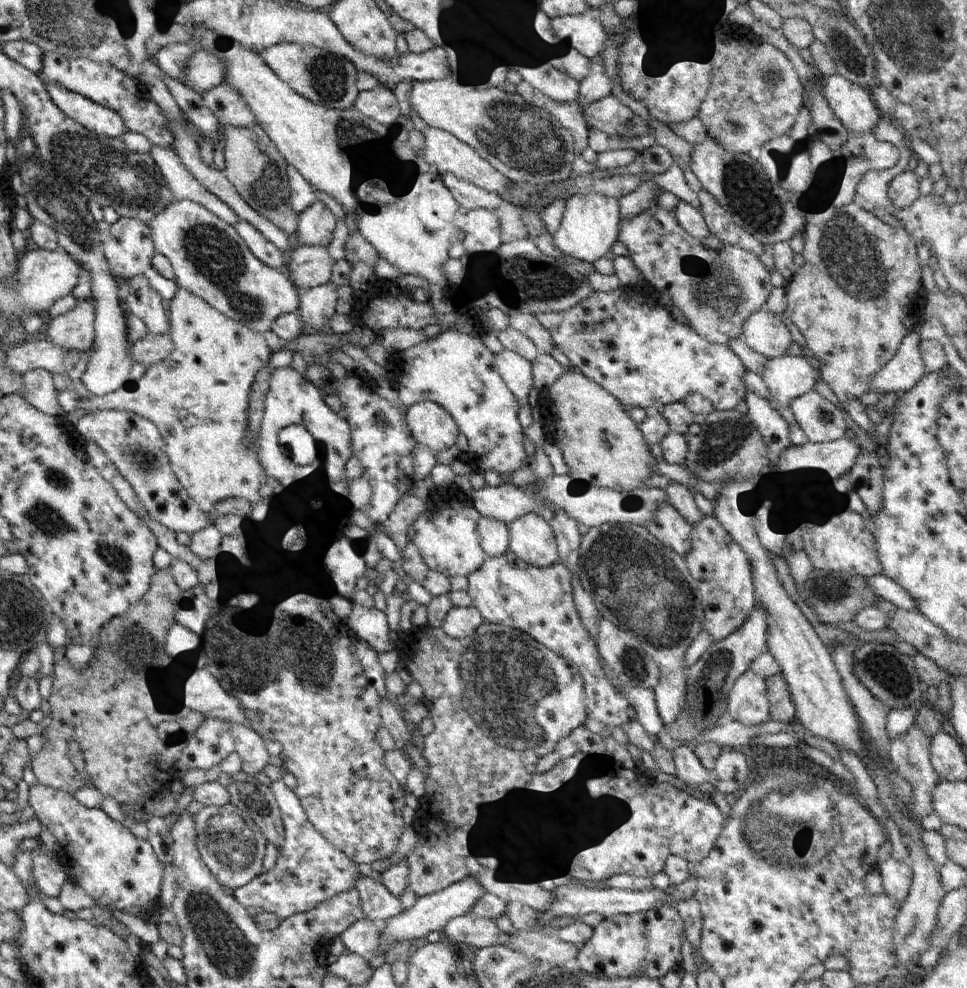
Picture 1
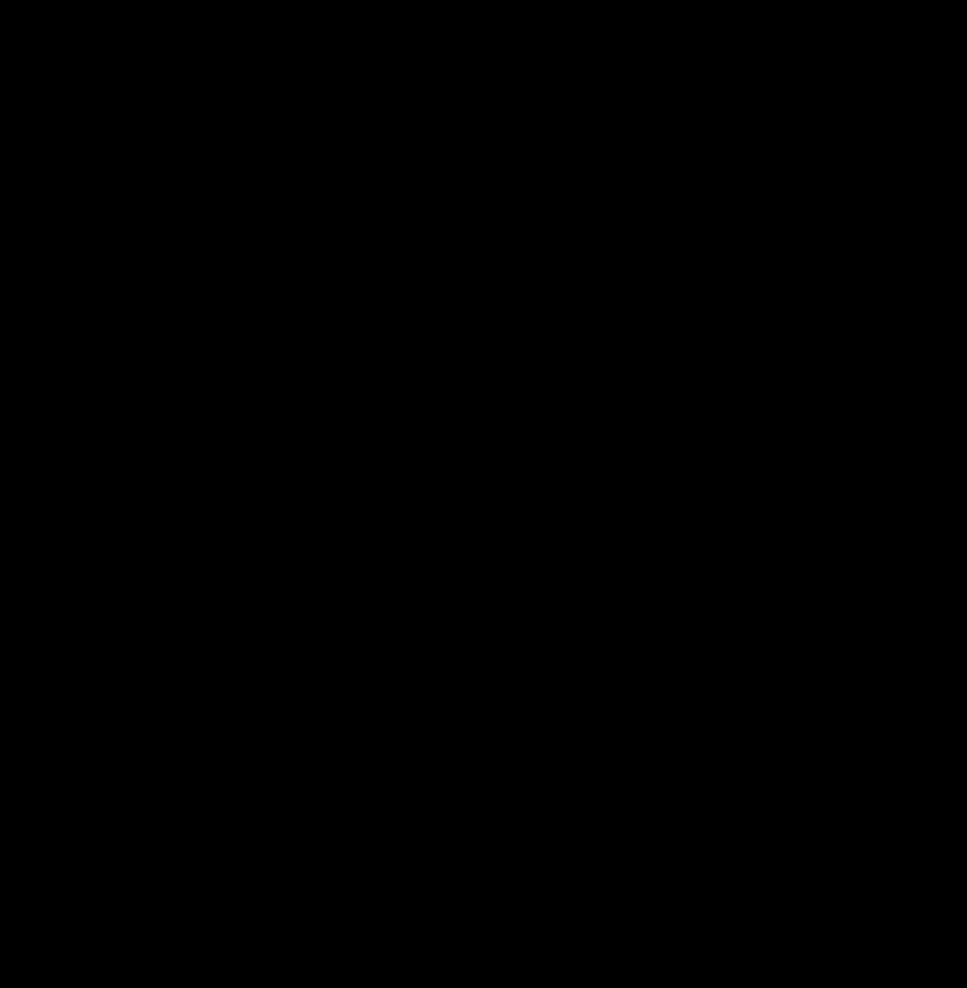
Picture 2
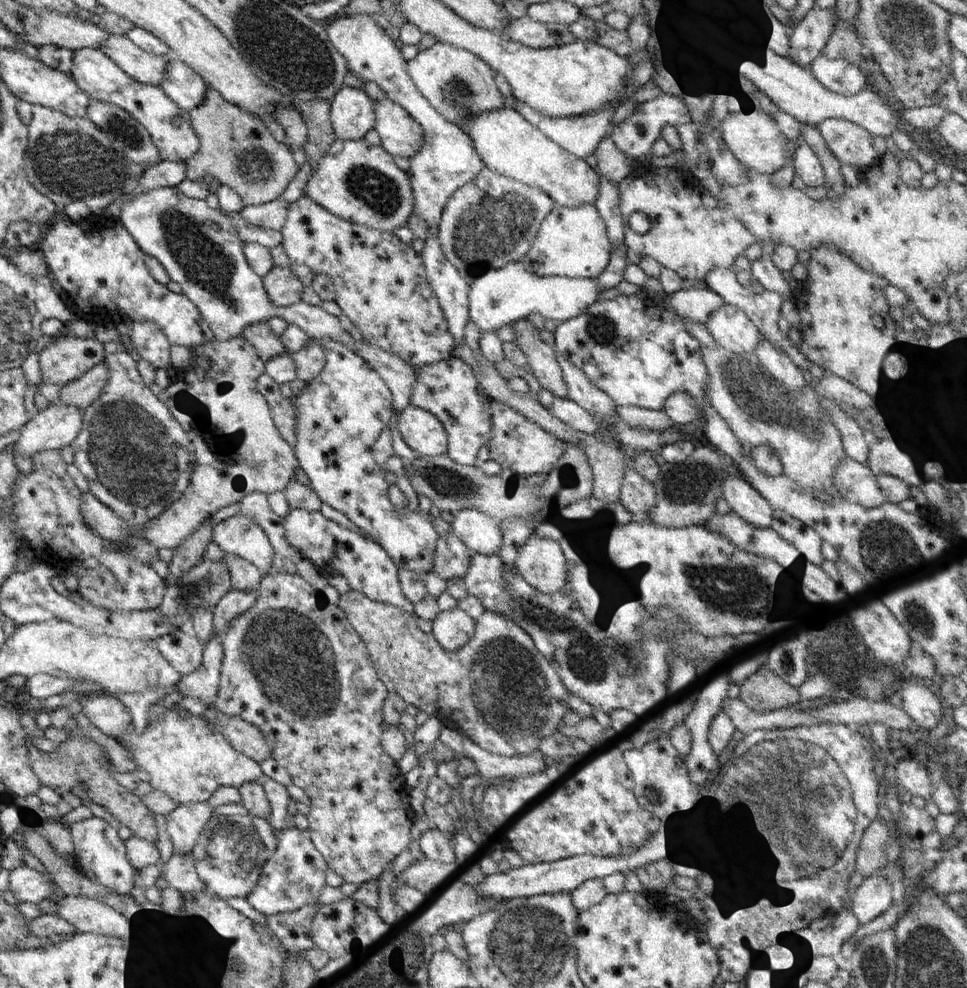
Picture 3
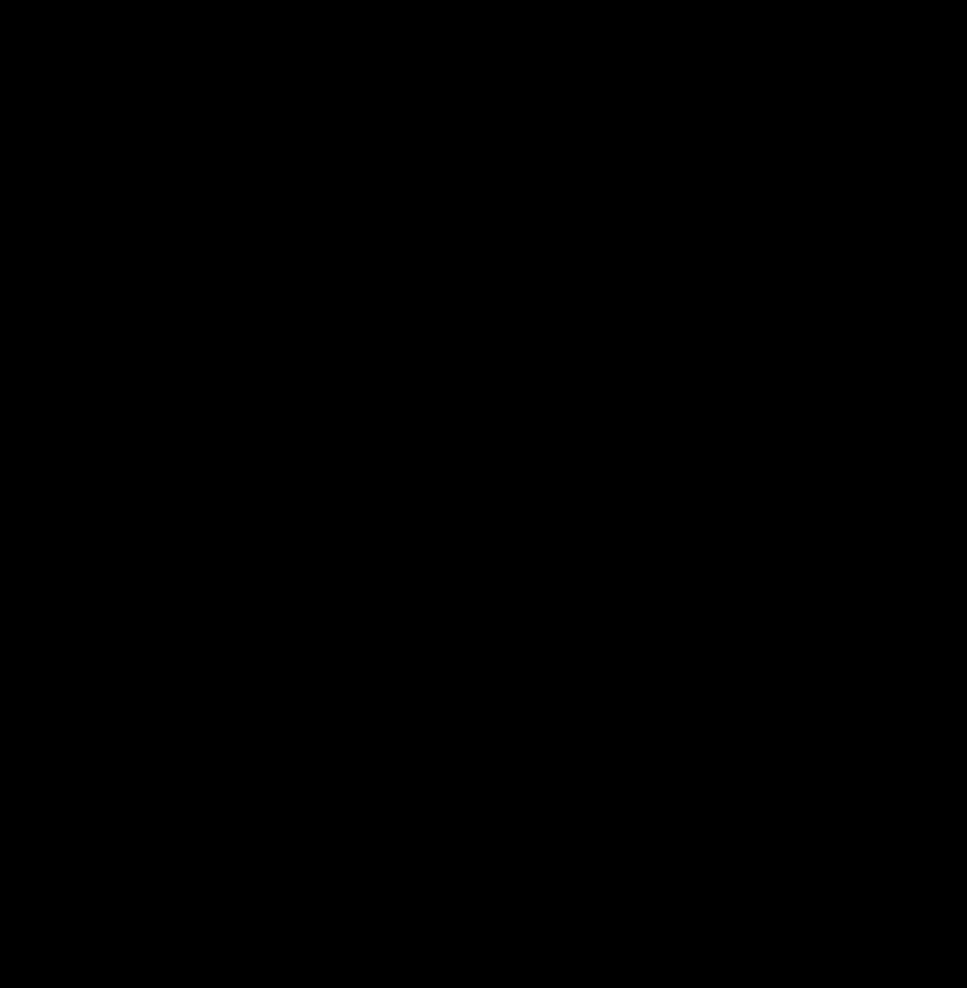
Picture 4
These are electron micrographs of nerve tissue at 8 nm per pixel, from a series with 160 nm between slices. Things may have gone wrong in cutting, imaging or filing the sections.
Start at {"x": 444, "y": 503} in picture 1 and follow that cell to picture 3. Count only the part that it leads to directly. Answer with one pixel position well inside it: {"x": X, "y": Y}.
{"x": 452, "y": 557}

